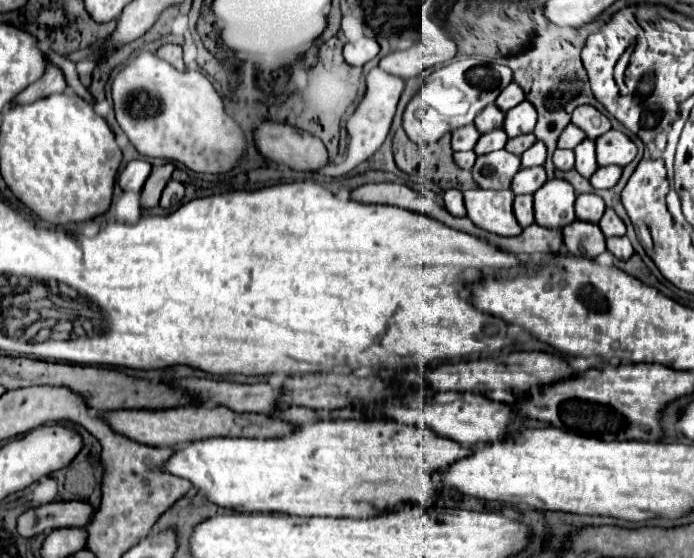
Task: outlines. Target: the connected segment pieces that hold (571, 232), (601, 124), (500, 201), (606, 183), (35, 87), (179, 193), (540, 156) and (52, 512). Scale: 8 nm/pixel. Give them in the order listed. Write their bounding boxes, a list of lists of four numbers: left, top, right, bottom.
[[562,221,606,259],[572,105,610,139],[464,189,522,237],[590,165,622,189],[16,65,66,105],[160,179,184,209],[522,141,546,167],[18,501,94,537]]

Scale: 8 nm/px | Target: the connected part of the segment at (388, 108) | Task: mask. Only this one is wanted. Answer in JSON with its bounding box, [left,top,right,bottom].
[320,67,404,177]

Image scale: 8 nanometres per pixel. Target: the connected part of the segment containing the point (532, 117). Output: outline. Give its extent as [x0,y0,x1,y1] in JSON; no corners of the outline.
[504,101,536,137]

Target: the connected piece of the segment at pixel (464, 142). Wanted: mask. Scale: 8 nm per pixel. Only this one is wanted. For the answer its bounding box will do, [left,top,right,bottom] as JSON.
[452,125,480,151]

